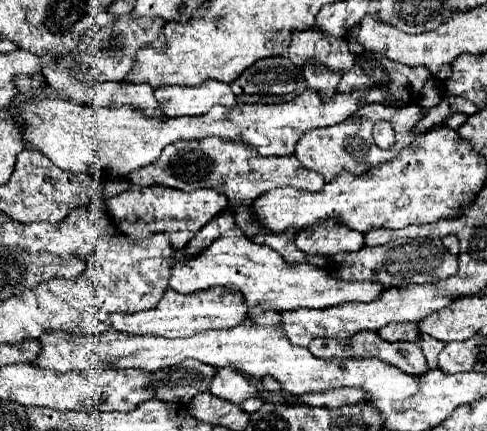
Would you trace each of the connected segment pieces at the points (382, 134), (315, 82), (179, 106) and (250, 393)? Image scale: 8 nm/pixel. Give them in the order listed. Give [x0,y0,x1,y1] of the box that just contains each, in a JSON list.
[[374,122,394,148],[304,62,342,100],[156,80,238,116],[210,368,266,404]]

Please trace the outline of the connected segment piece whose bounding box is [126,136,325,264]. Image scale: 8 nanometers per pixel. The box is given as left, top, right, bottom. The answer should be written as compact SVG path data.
M218 136L202 138L202 140L178 140L164 148L164 152L148 166L134 170L126 176L132 184L140 186L152 186L152 184L164 184L168 188L192 192L198 188L212 188L220 194L226 194L230 200L230 210L234 212L236 226L256 244L266 244L272 250L276 250L286 262L300 264L306 262L306 254L300 252L294 244L296 230L286 232L272 232L264 230L250 212L252 202L262 196L270 188L278 186L294 186L296 189L305 189L318 192L324 186L325 181L320 174L306 170L300 166L296 156L280 156L280 158L264 158L260 156L252 146L246 142L234 142L234 140L222 140Z

